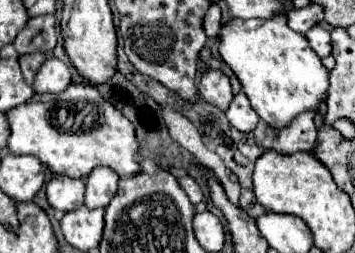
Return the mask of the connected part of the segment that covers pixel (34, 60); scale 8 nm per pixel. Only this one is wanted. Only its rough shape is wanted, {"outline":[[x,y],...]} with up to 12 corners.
{"outline":[[37,52],[19,60],[23,78],[33,84],[41,62],[47,58]]}

